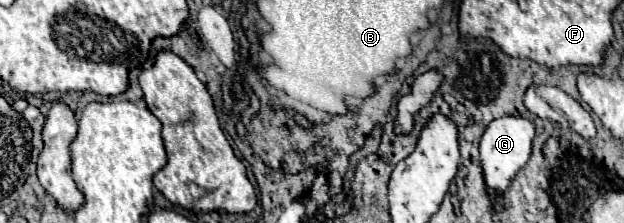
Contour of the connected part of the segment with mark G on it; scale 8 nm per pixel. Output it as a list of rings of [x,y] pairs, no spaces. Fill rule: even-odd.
[[[504,116],[490,122],[480,142],[480,162],[482,162],[482,172],[484,172],[484,188],[488,196],[494,196],[496,200],[504,198],[508,184],[530,158],[532,138],[534,138],[534,124],[526,118]]]

